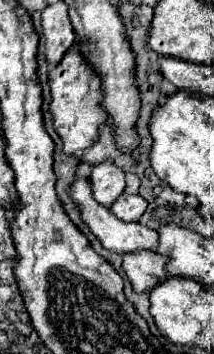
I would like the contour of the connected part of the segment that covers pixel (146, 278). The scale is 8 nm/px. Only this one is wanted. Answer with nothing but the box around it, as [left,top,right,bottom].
[124,252,170,294]

